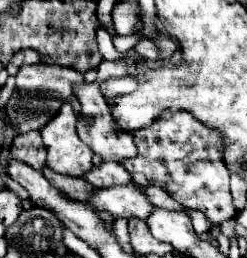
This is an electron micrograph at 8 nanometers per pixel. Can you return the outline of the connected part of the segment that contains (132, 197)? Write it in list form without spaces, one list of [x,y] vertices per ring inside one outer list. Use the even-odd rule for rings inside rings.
[[[132,184],[128,186],[110,186],[110,188],[94,188],[90,192],[88,204],[96,210],[108,212],[114,218],[140,218],[144,220],[148,216],[148,210],[152,210],[152,204],[148,198],[138,192]]]

